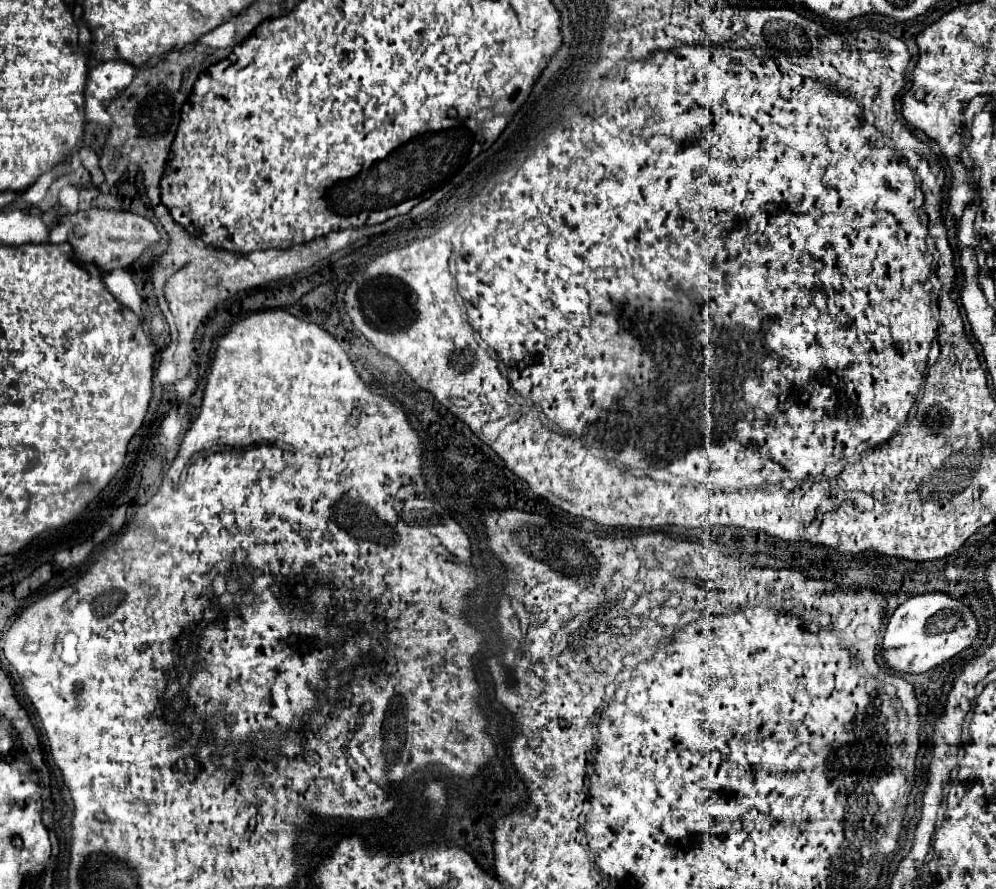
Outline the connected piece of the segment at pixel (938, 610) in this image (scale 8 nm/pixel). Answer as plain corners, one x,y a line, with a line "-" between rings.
925,593
907,599
895,609
885,629
881,653
887,667
897,673
927,673
967,649
975,635
977,621
967,605
945,593

